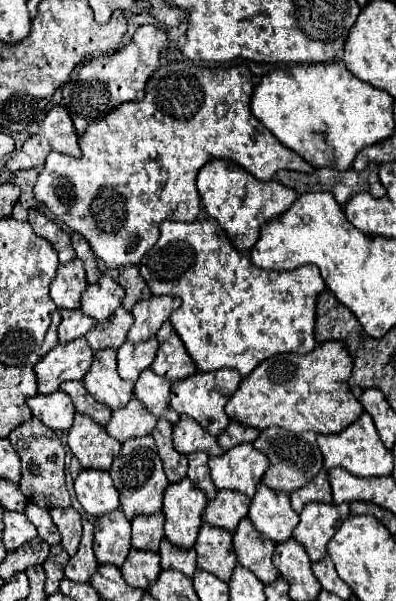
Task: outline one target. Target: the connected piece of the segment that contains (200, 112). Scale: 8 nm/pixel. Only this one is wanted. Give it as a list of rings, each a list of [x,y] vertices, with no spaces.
[[[171,62],[167,66],[161,66],[153,72],[153,76],[149,78],[147,86],[145,86],[145,98],[143,102],[125,102],[121,106],[117,106],[115,110],[111,110],[105,118],[93,122],[83,136],[79,136],[79,146],[81,146],[81,158],[73,158],[67,154],[59,154],[53,152],[49,154],[45,168],[41,170],[37,184],[33,188],[33,194],[37,198],[37,202],[41,202],[57,220],[61,220],[63,224],[67,224],[73,232],[79,232],[91,246],[91,250],[95,252],[97,258],[101,258],[107,268],[123,268],[129,264],[139,264],[143,254],[157,242],[157,232],[159,232],[159,224],[163,220],[181,220],[181,222],[193,222],[197,218],[197,214],[201,212],[201,200],[199,200],[199,192],[195,188],[195,178],[201,166],[205,166],[209,160],[213,158],[223,158],[223,160],[233,160],[237,162],[241,168],[249,170],[249,174],[253,174],[259,180],[271,180],[275,176],[277,170],[295,170],[295,172],[313,172],[315,168],[309,166],[303,158],[299,158],[297,154],[293,154],[289,148],[285,148],[249,110],[249,98],[253,92],[253,76],[249,72],[249,68],[245,64],[237,64],[237,66],[229,66],[229,68],[201,68],[193,62]]]

